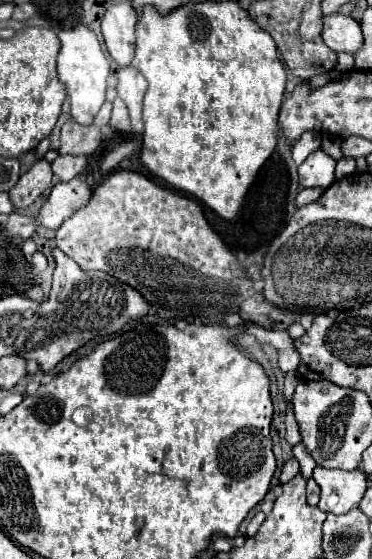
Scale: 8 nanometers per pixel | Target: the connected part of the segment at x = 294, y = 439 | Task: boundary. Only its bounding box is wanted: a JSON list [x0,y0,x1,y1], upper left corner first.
[286,401,300,445]

